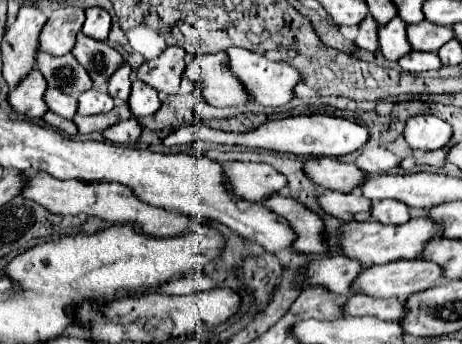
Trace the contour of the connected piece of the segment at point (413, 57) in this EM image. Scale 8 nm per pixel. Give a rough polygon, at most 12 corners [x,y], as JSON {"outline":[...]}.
{"outline":[[411,52],[399,64],[407,72],[443,68],[433,52]]}

